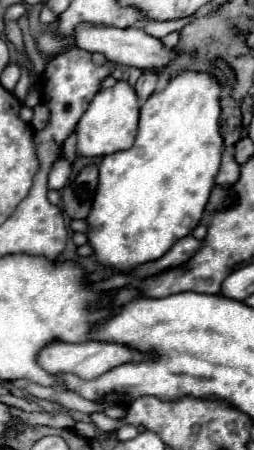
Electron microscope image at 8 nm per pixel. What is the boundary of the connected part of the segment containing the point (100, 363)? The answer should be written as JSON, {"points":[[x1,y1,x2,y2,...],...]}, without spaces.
{"points":[[90,340,90,342,84,342,84,344,68,344,68,342,52,342,48,344,40,354,38,354,38,362,40,366,50,372,50,374,58,374,58,372,72,372,72,374,78,374,80,378,86,378,86,380,92,380,92,378,98,378,100,374,112,370,114,366,120,366,120,364,126,364,126,362,138,362,146,358,144,354,140,354,138,350,132,350,128,346,122,346,122,344,108,344,108,342,96,342,96,340]]}

